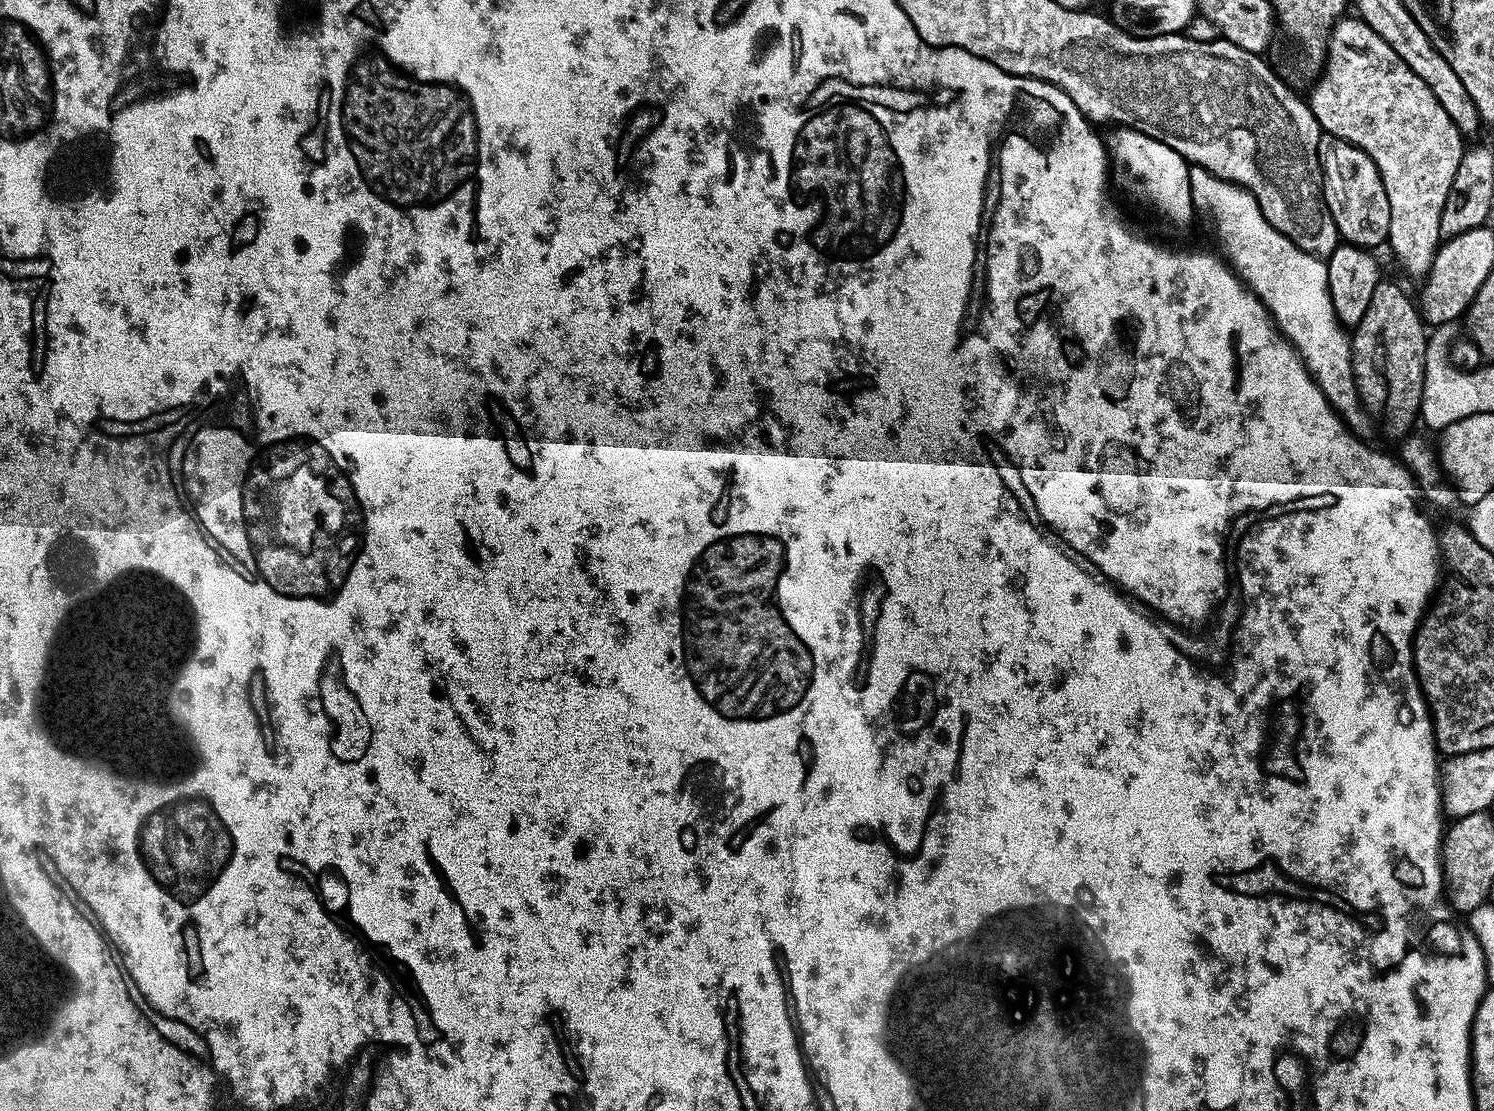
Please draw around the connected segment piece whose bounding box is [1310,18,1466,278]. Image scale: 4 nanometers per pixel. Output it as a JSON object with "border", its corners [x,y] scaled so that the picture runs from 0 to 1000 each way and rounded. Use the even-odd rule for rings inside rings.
{"border":[[[898,16],[892,25],[889,37],[889,52],[886,64],[878,77],[877,96],[884,111],[884,120],[895,122],[911,133],[924,154],[925,167],[928,167],[928,178],[930,178],[930,207],[928,219],[932,220],[937,232],[937,238],[945,248],[955,249],[961,224],[965,219],[964,201],[973,157],[981,136],[981,123],[973,113],[971,103],[965,97],[965,92],[960,86],[954,76],[922,32],[910,16]]]}

